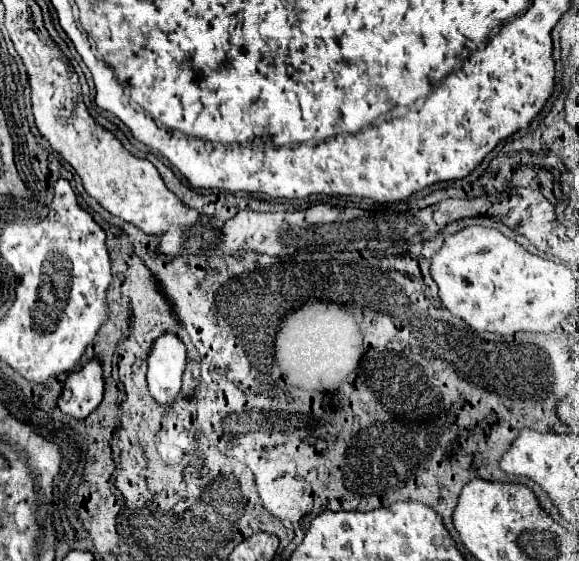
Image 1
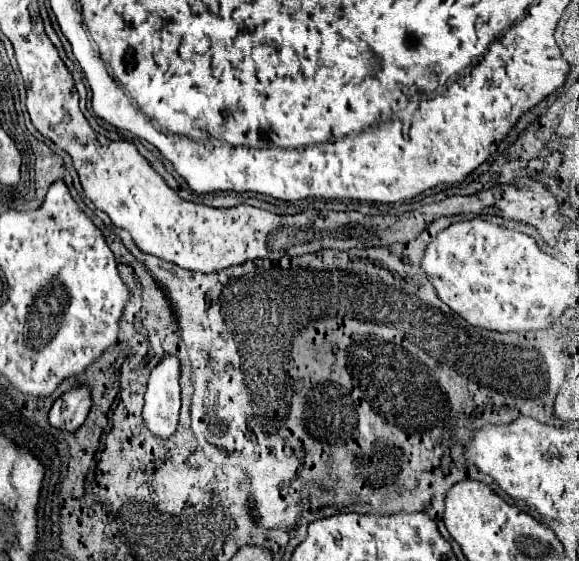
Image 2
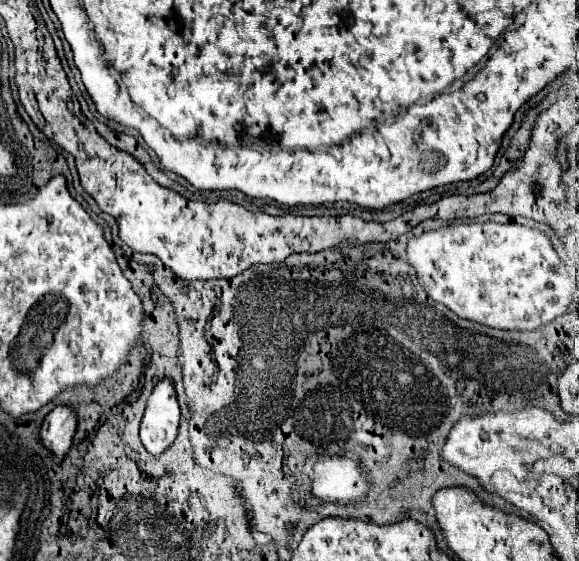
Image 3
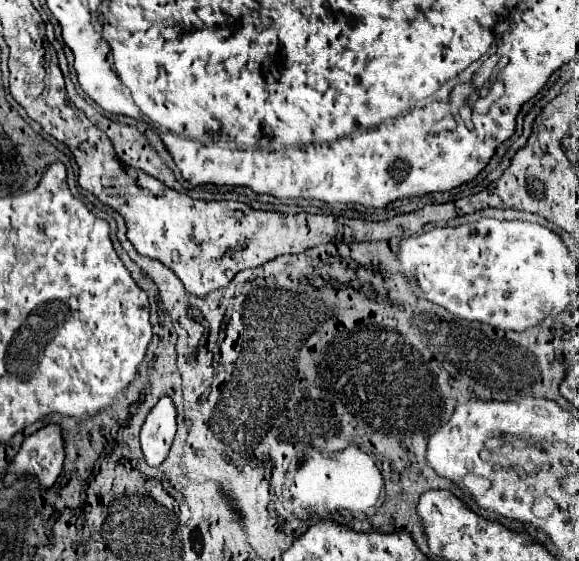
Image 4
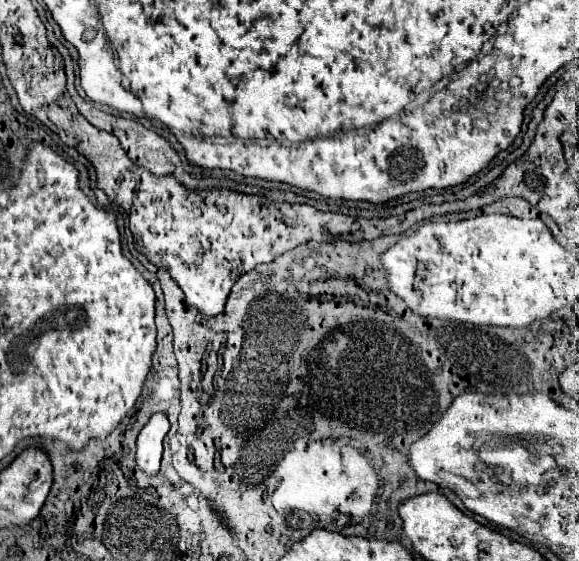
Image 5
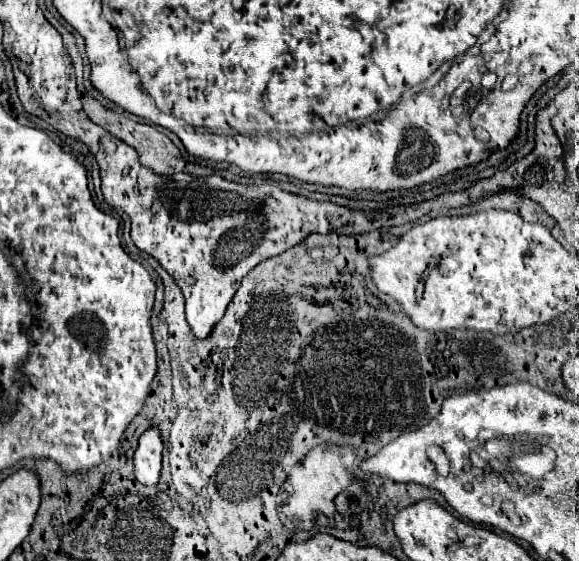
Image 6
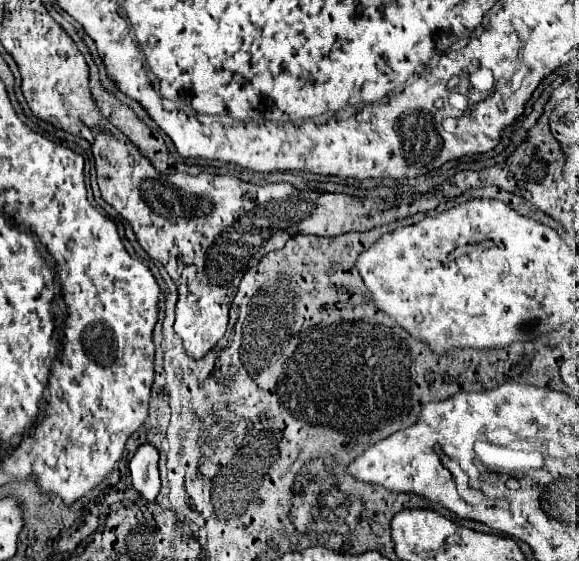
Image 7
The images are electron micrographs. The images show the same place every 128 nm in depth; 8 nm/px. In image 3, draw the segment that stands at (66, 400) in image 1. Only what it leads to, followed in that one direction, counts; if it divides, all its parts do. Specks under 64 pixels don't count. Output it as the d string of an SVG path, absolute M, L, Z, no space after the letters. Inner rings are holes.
M56 406L40 426L40 444L54 454L56 464L66 458L76 430L76 414L66 406Z

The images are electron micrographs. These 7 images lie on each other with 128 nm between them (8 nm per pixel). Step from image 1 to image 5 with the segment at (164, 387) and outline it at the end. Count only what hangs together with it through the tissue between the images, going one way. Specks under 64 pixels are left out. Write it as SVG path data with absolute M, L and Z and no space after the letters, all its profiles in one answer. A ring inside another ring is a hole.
M154 414L148 424L138 434L138 450L136 450L136 466L148 476L156 476L162 460L162 442L168 434L170 424L164 414Z

